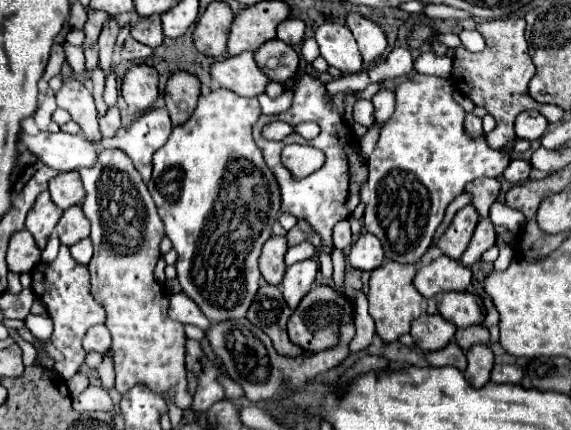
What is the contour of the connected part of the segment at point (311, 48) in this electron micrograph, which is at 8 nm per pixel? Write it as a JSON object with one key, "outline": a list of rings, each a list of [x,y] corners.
{"outline":[[[306,38],[304,40],[304,44],[302,44],[302,56],[306,58],[306,62],[314,62],[320,56],[318,44],[316,44],[314,38]]]}

